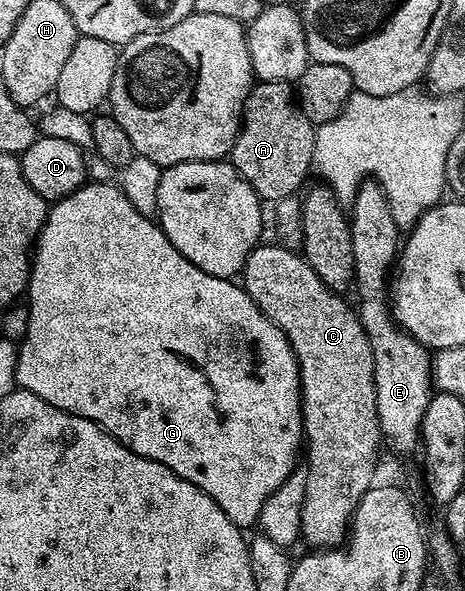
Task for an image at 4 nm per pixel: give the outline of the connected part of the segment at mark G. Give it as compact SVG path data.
M87 182L63 200L55 200L49 205L44 226L34 241L24 296L30 299L30 317L26 320L26 337L17 345L17 387L27 388L32 394L44 398L44 402L68 414L96 421L107 434L116 437L136 454L168 466L168 470L204 490L204 494L232 518L236 527L246 530L249 524L250 527L257 525L264 502L284 486L300 460L300 449L304 444L302 387L296 354L288 338L263 314L260 306L252 302L241 283L233 279L221 280L212 274L204 274L200 266L192 266L192 262L168 242L162 227L149 215L136 210L117 183Z

